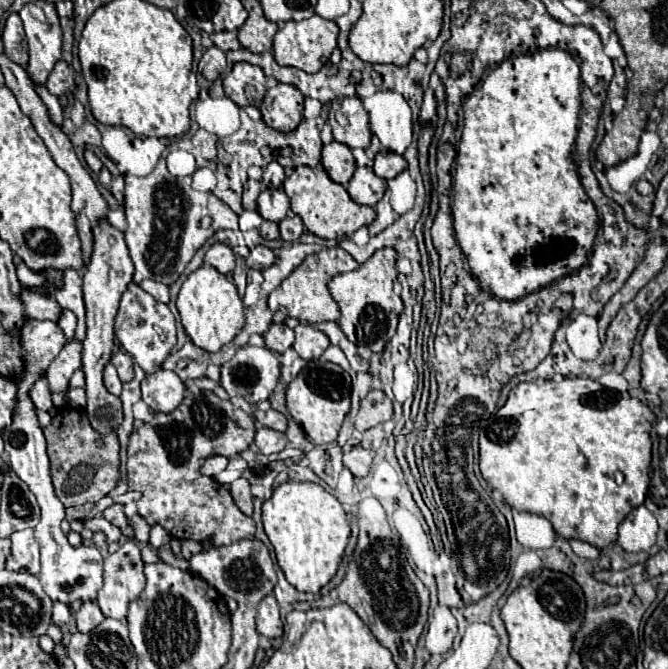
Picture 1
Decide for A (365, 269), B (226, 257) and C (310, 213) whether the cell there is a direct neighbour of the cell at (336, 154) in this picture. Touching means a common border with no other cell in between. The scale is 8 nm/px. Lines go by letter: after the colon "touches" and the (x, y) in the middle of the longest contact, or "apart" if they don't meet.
A: apart
B: apart
C: touches (331, 178)

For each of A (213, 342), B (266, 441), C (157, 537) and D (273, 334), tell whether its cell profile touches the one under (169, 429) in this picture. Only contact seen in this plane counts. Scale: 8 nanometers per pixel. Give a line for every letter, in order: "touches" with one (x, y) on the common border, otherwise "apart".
A: apart
B: touches (253, 438)
C: touches (164, 528)
D: apart

